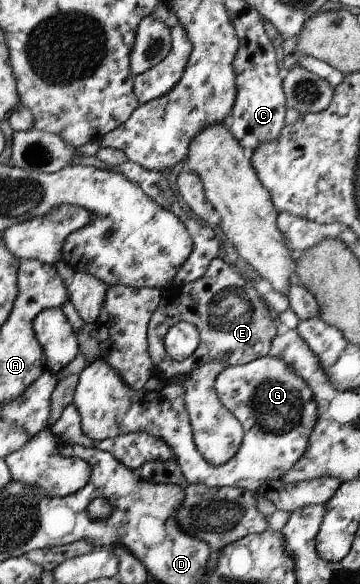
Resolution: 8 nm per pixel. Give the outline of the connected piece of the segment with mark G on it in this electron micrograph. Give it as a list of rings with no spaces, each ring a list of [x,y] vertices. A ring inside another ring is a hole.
[[[266,356],[245,365],[228,365],[215,380],[215,389],[220,402],[242,423],[245,432],[238,452],[219,467],[208,464],[195,445],[194,431],[190,427],[190,418],[183,404],[186,391],[181,383],[165,384],[161,391],[136,391],[122,380],[118,371],[100,357],[79,374],[72,404],[80,413],[81,427],[85,435],[96,441],[104,441],[126,433],[148,433],[162,439],[173,450],[174,459],[187,481],[195,485],[238,487],[256,492],[266,481],[275,481],[288,474],[295,462],[308,450],[310,434],[319,420],[318,403],[307,382],[282,359]]]

